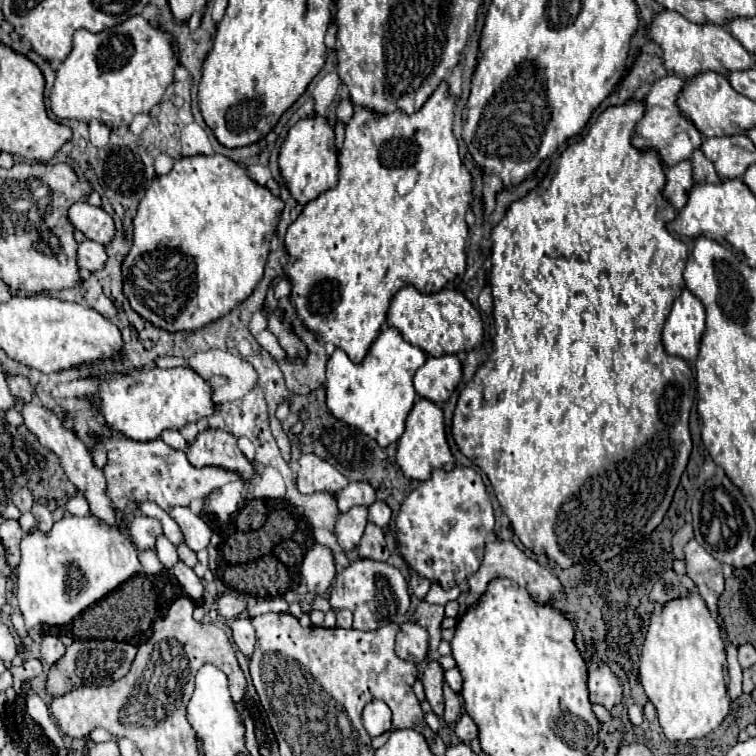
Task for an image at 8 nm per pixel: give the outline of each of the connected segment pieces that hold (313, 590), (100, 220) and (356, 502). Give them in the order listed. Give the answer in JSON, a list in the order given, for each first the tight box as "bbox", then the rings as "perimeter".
[{"bbox":[301,544,337,596],"perimeter":[[[315,544],[307,552],[303,566],[301,566],[301,576],[307,584],[309,594],[313,594],[313,596],[325,594],[327,588],[331,586],[335,574],[337,572],[335,572],[335,560],[333,560],[331,550],[323,544]]]},{"bbox":[67,202,115,244],"perimeter":[[[75,202],[67,210],[67,218],[75,230],[83,232],[85,238],[89,238],[93,242],[109,244],[115,234],[113,218],[103,208],[91,206],[87,202]]]},{"bbox":[337,482,375,512],"perimeter":[[[351,482],[337,494],[339,512],[347,512],[353,506],[371,506],[375,502],[375,490],[367,482]]]}]

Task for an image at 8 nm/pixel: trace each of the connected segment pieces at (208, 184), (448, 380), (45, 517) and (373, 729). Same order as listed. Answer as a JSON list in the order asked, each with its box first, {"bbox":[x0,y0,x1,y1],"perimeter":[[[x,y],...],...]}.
[{"bbox":[121,154,283,332],"perimeter":[[[213,154],[213,156],[191,156],[191,158],[179,158],[175,160],[173,168],[169,174],[165,176],[157,176],[153,180],[153,184],[149,186],[149,190],[145,192],[143,200],[139,202],[137,214],[133,218],[133,246],[129,250],[129,254],[123,260],[121,272],[123,272],[123,292],[127,294],[127,300],[131,304],[131,308],[147,322],[151,322],[153,326],[159,326],[167,332],[195,332],[201,330],[203,326],[223,318],[223,314],[229,314],[235,306],[239,306],[239,302],[243,302],[243,298],[247,298],[247,294],[251,294],[251,290],[255,290],[255,286],[259,284],[259,278],[263,278],[263,268],[267,262],[267,254],[269,254],[269,242],[271,236],[277,230],[277,220],[279,214],[283,212],[283,202],[273,196],[267,188],[255,184],[243,166],[235,164],[233,160],[221,156],[221,154]]]},{"bbox":[413,354,461,404],"perimeter":[[[453,354],[441,358],[427,358],[427,362],[415,372],[413,384],[421,398],[435,404],[443,404],[461,380],[461,362]]]},{"bbox":[31,502,53,532],"perimeter":[[[35,502],[33,508],[31,508],[31,514],[35,516],[35,520],[37,520],[37,528],[39,528],[39,530],[47,532],[47,530],[53,526],[53,516],[51,516],[51,512],[49,512],[49,508],[47,508],[45,504]]]},{"bbox":[363,700,391,738],"perimeter":[[[381,700],[369,702],[363,710],[363,726],[365,726],[365,730],[369,732],[371,738],[389,732],[391,730],[391,710],[389,710],[389,706]]]}]

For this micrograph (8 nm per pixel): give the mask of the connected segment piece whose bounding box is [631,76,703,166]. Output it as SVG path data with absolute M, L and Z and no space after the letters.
M665 76L653 82L651 90L647 92L647 96L643 98L645 104L645 114L643 118L637 122L631 144L639 150L639 152L657 152L661 156L663 166L675 166L681 160L691 158L693 150L701 146L703 142L703 134L689 122L685 120L679 110L677 110L677 94L681 92L681 88L685 86L683 78L679 76Z

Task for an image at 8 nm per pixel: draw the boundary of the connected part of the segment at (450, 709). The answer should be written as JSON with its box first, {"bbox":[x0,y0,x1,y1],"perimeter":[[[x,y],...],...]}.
{"bbox":[443,682,461,724],"perimeter":[[[447,682],[443,684],[443,696],[445,696],[445,716],[443,718],[447,724],[453,724],[459,718],[459,708],[461,708],[459,696],[449,688]]]}

